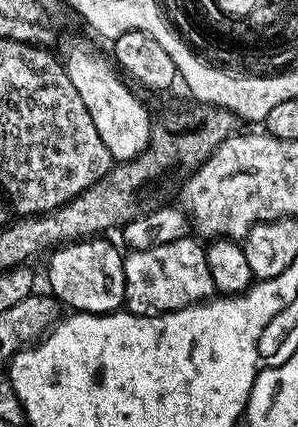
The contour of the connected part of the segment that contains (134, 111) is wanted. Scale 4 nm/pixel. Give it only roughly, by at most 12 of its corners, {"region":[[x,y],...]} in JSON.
{"region":[[58,53],[113,162],[137,157],[154,117],[109,58]]}

